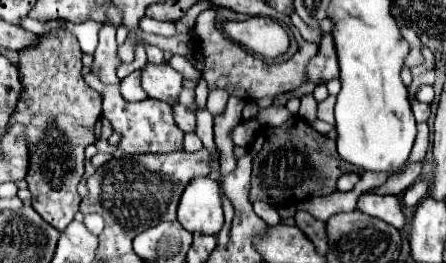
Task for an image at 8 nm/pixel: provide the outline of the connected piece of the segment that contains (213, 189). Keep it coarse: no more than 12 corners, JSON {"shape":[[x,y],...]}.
{"shape":[[190,182],[178,204],[188,232],[216,236],[224,224],[220,186]]}

